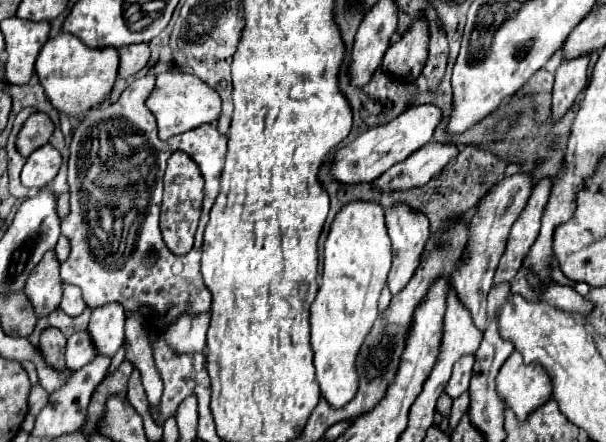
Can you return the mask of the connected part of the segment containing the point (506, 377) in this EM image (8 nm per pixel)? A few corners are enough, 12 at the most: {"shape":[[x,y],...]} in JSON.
{"shape":[[513,351],[497,375],[505,407],[525,421],[551,399],[541,365]]}

